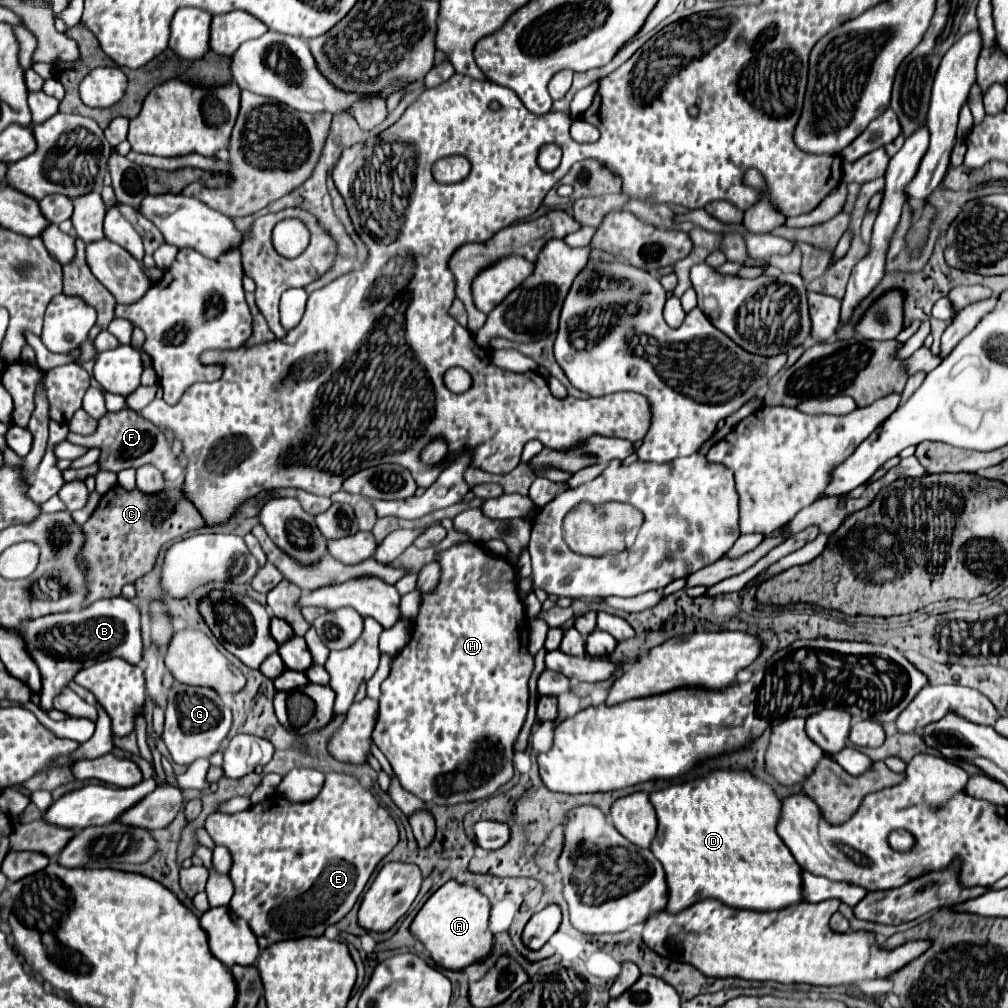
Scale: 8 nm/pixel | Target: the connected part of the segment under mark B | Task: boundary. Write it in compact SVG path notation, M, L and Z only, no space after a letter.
M124 597L96 601L78 611L52 613L38 619L24 619L16 629L26 643L26 649L42 675L40 707L44 713L52 709L54 697L74 679L80 669L90 667L108 657L122 657L136 665L142 659L140 613L134 603Z

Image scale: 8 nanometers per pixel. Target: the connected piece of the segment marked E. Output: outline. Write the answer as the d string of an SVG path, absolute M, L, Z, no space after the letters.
M328 773L322 791L312 801L294 803L274 793L234 815L216 811L208 815L204 827L212 841L228 847L232 855L230 879L234 883L234 897L228 907L234 915L248 921L254 935L266 937L270 943L296 937L318 937L328 925L338 923L354 907L380 859L398 843L398 827L390 813L356 777L342 773Z

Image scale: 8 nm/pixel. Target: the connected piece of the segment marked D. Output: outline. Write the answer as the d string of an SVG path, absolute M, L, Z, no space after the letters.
M716 771L702 779L650 793L650 803L658 813L658 833L650 849L664 865L666 881L670 883L670 901L666 907L670 913L680 913L702 897L720 899L724 905L752 911L780 911L804 901L802 867L776 833L782 803L770 785L750 773Z

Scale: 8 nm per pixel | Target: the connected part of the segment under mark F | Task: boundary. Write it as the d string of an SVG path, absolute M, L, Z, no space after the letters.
M122 409L118 413L108 413L106 419L98 421L98 429L92 435L82 437L82 435L70 433L68 441L76 443L76 445L84 445L88 449L90 447L102 449L102 455L100 455L100 461L98 461L102 469L118 473L118 471L128 469L128 467L140 467L140 465L152 463L168 479L182 479L180 477L180 473L182 473L180 461L174 455L174 451L172 451L166 435L160 431L160 427L156 427L152 421L144 419L140 413L136 413L132 409Z

